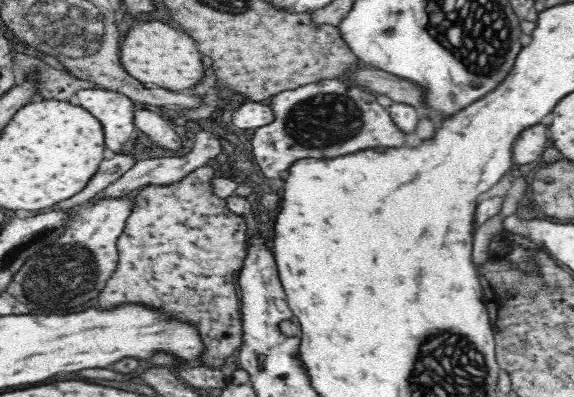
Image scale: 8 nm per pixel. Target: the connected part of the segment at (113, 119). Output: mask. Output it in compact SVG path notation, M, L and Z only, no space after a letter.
M82 89L76 93L80 99L78 105L90 111L104 127L106 135L106 147L114 153L122 151L122 145L132 137L136 131L134 115L138 107L134 101L122 93L116 91L104 91L104 89Z

